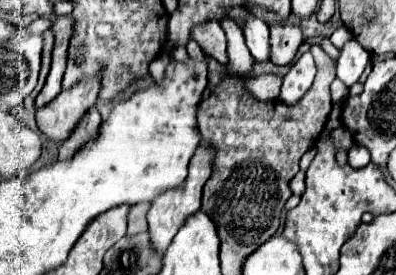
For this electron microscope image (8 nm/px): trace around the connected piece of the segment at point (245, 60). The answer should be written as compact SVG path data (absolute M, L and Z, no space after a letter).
M222 17L220 25L228 37L228 69L232 71L232 77L248 73L254 65L254 59L244 43L242 29L230 17Z

